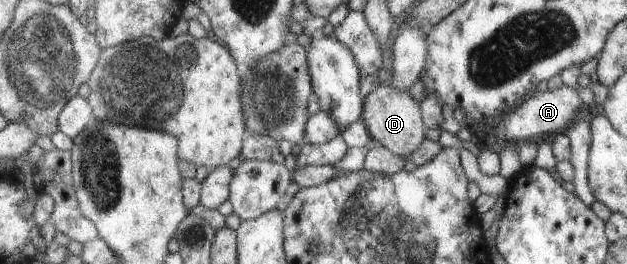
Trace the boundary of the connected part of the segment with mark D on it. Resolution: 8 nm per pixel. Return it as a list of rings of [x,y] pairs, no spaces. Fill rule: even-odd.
[[[388,83],[376,86],[368,95],[363,96],[361,118],[368,130],[370,139],[374,139],[394,155],[410,155],[422,143],[422,117],[418,105],[408,97],[408,91],[401,92]]]

